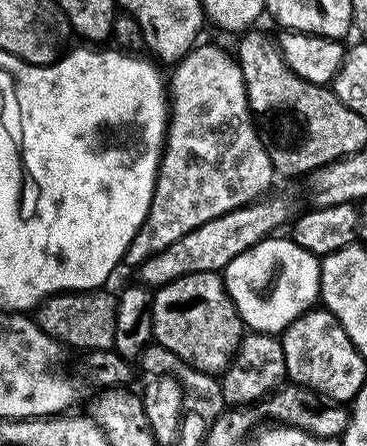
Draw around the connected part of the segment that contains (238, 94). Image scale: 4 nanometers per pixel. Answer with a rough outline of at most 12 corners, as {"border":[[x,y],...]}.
{"border":[[231,52],[168,75],[166,145],[124,263],[276,179]]}

